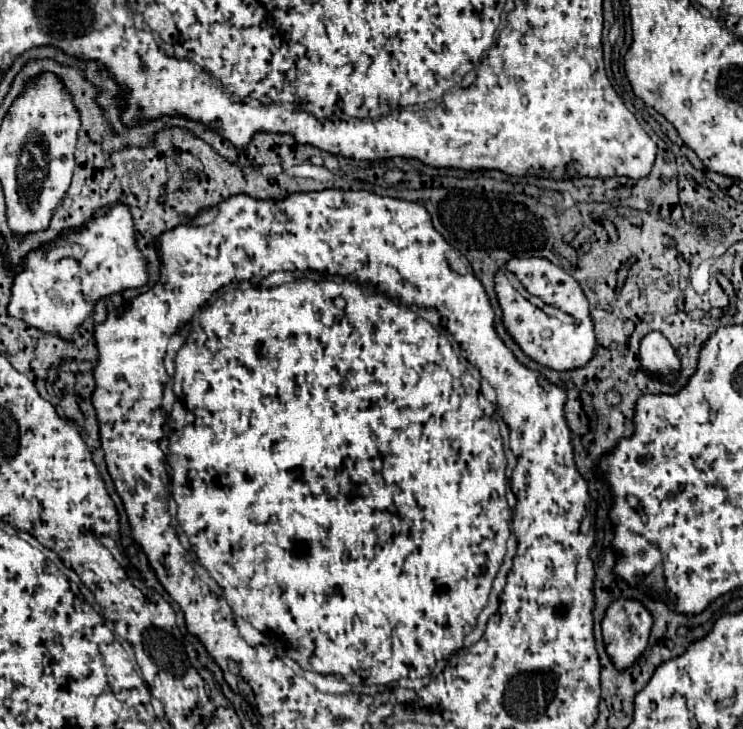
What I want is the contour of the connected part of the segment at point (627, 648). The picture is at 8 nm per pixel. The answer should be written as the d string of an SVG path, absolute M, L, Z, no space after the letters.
M617 598L615 602L611 602L601 622L601 628L603 628L603 640L605 640L607 654L615 662L615 666L619 666L619 670L625 670L643 654L643 650L647 648L651 626L653 626L653 616L639 600Z

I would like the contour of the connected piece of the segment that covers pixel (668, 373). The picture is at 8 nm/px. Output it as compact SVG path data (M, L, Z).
M651 332L641 340L641 368L665 384L673 384L681 372L681 360L661 332Z

